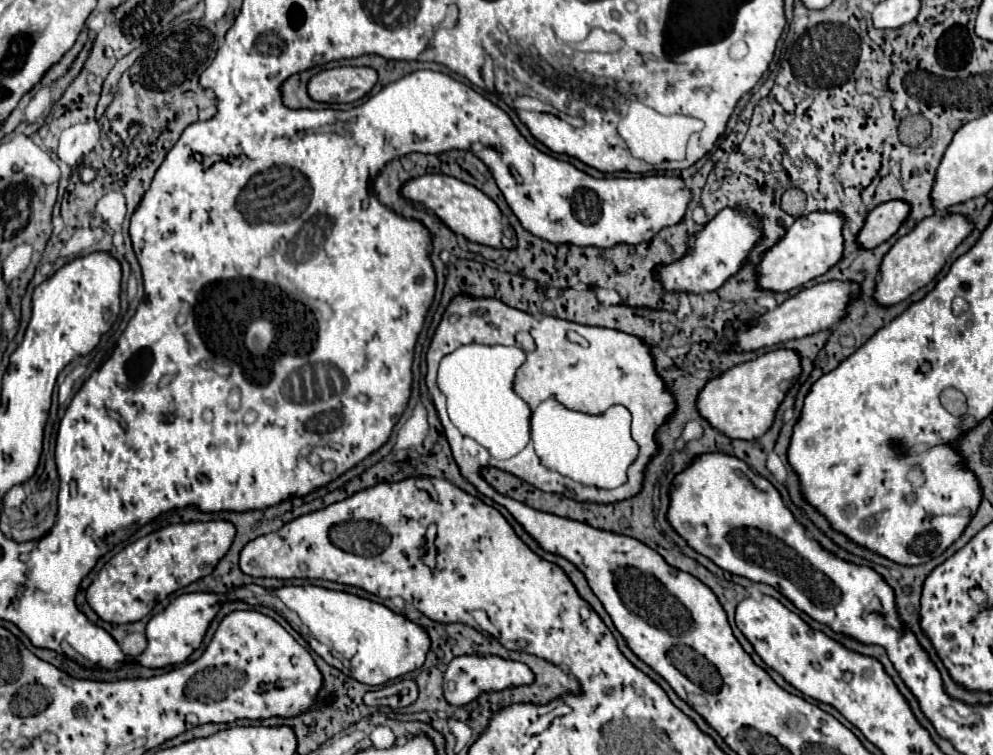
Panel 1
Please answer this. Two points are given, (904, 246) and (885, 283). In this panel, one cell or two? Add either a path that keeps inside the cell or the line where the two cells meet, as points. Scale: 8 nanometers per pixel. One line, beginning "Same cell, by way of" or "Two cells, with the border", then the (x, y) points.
Same cell, by way of (888, 263)

